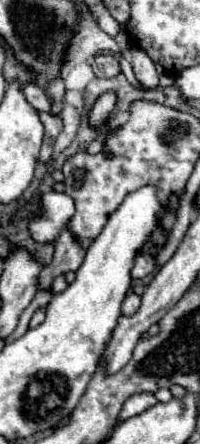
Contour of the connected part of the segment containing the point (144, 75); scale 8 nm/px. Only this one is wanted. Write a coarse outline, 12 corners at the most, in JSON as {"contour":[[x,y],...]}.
{"contour":[[130,49],[130,63],[138,83],[158,85],[158,73],[144,49]]}

